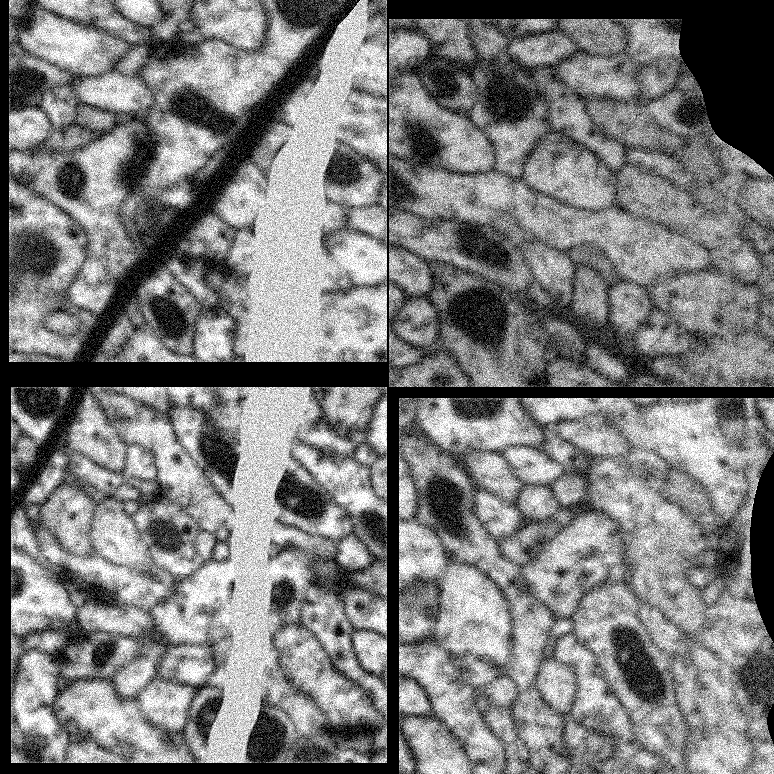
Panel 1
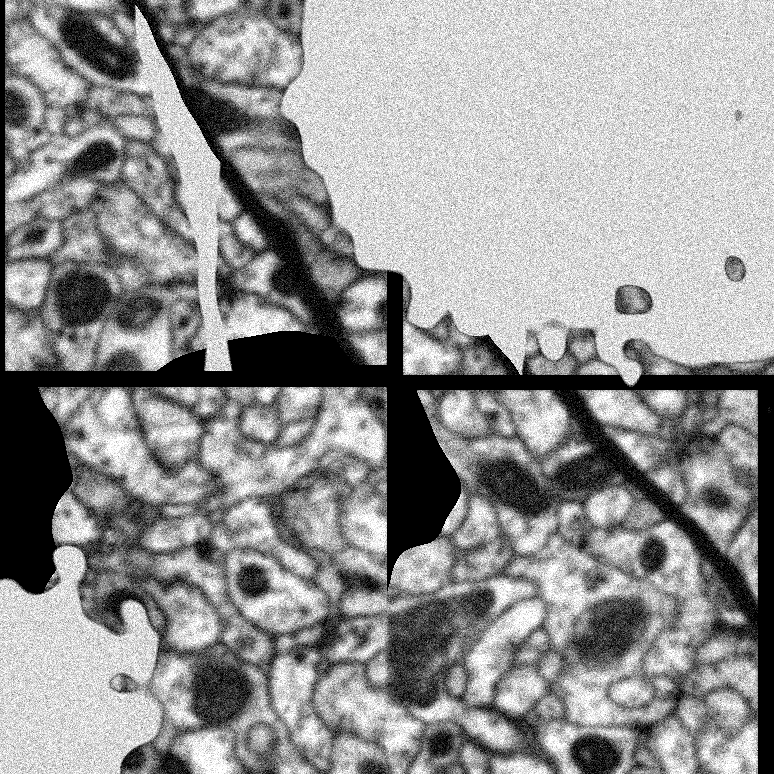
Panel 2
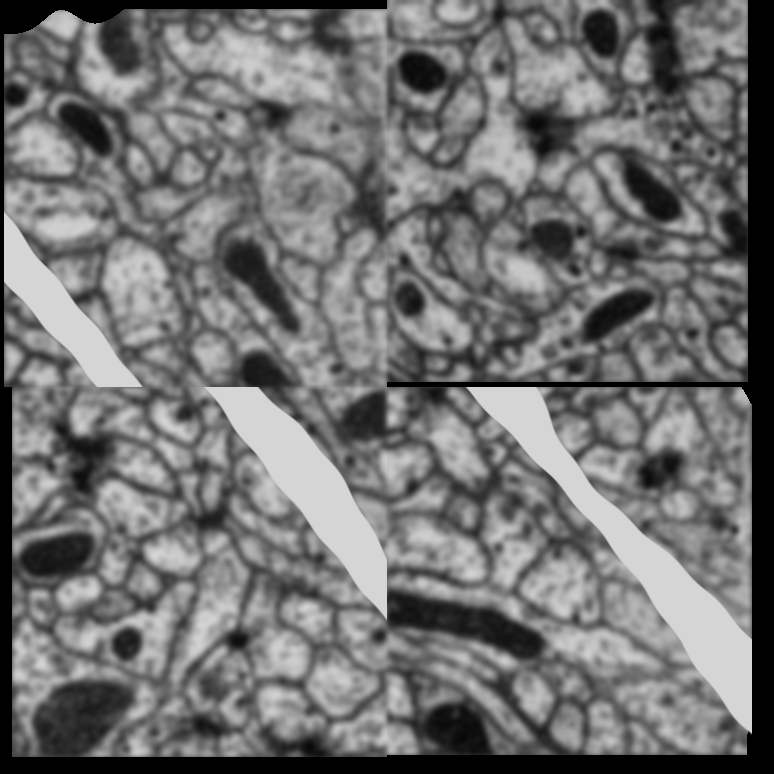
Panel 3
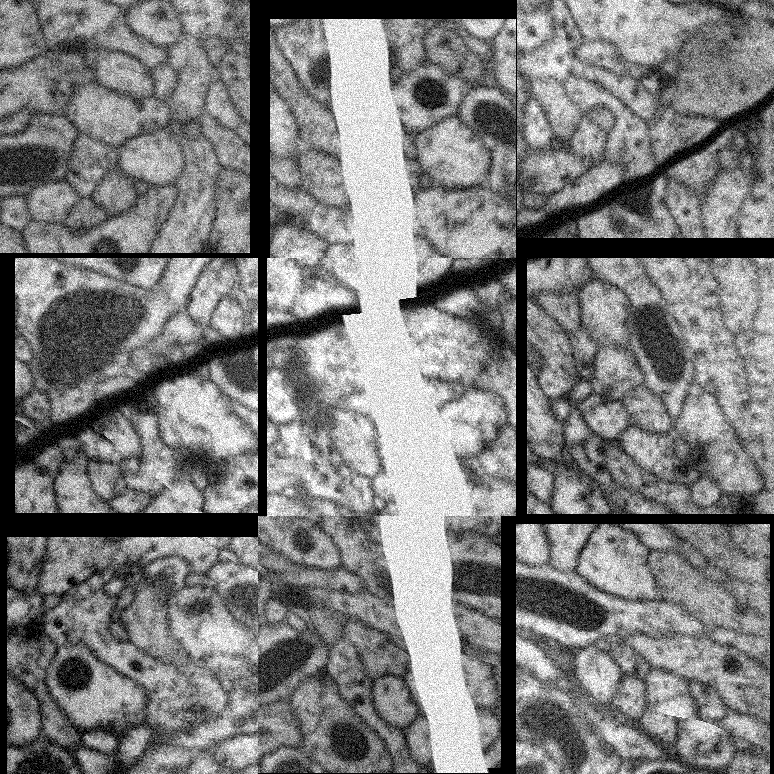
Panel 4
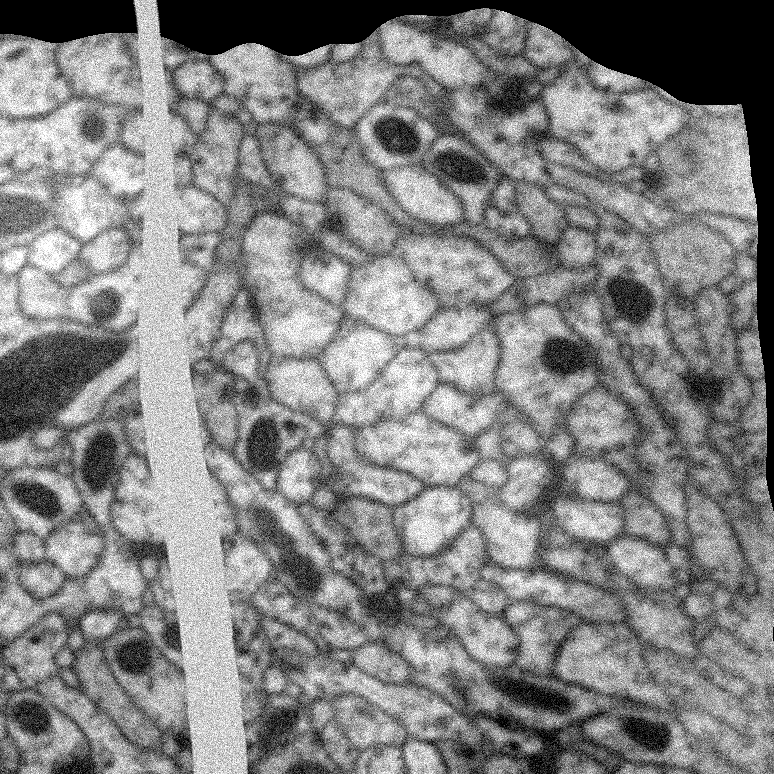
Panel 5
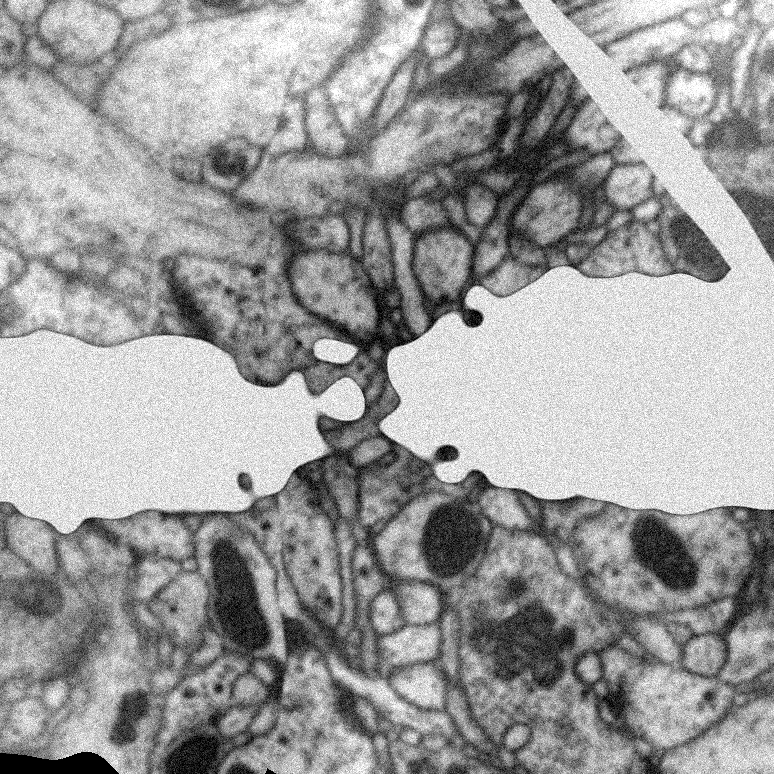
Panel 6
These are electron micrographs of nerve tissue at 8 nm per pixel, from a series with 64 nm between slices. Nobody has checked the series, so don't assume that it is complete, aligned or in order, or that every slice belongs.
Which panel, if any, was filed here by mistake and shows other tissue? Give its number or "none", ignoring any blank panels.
6

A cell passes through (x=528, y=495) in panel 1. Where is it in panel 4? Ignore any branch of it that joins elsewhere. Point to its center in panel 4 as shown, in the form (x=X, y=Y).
(x=588, y=142)

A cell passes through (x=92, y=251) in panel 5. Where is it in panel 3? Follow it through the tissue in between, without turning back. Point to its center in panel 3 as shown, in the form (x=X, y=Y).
(x=142, y=582)

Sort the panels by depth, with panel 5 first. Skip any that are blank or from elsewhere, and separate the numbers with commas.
5, 4, 3, 2, 1

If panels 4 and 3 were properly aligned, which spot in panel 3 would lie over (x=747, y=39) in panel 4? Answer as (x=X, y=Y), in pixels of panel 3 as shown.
(x=354, y=77)

